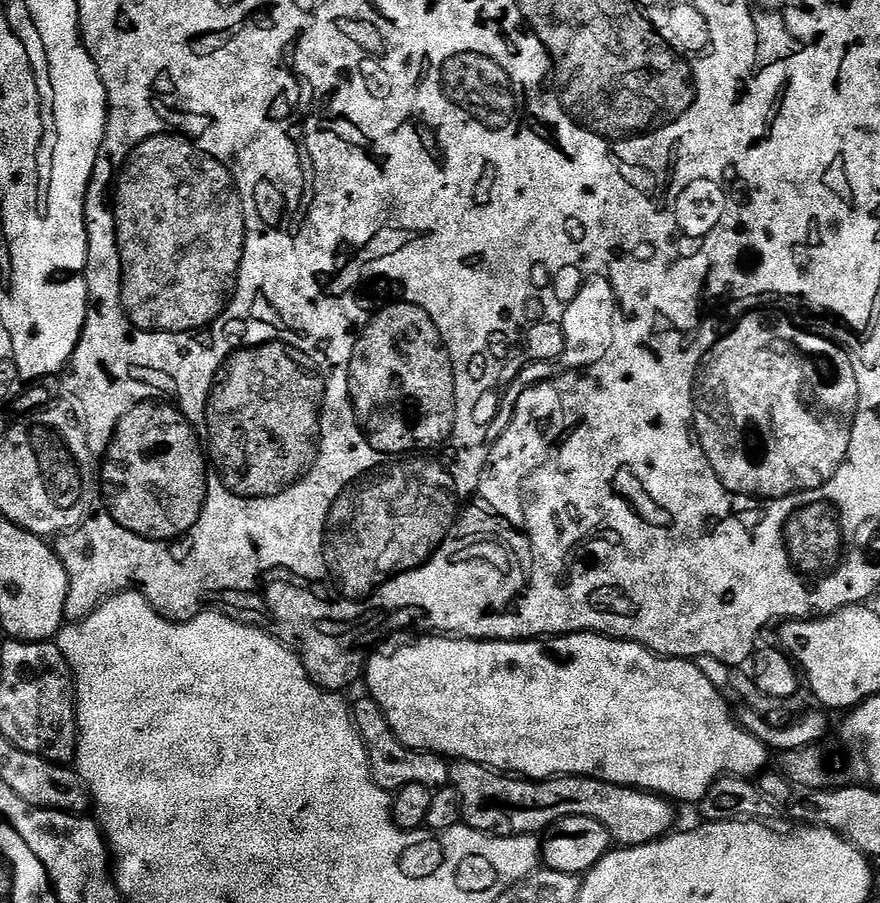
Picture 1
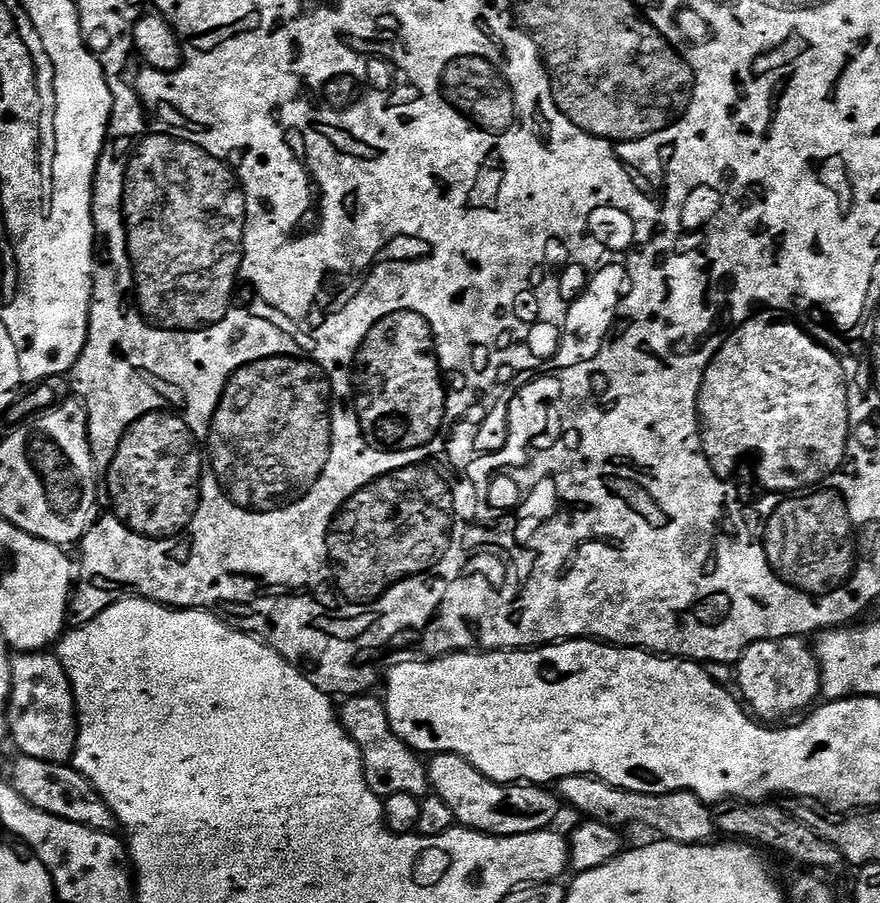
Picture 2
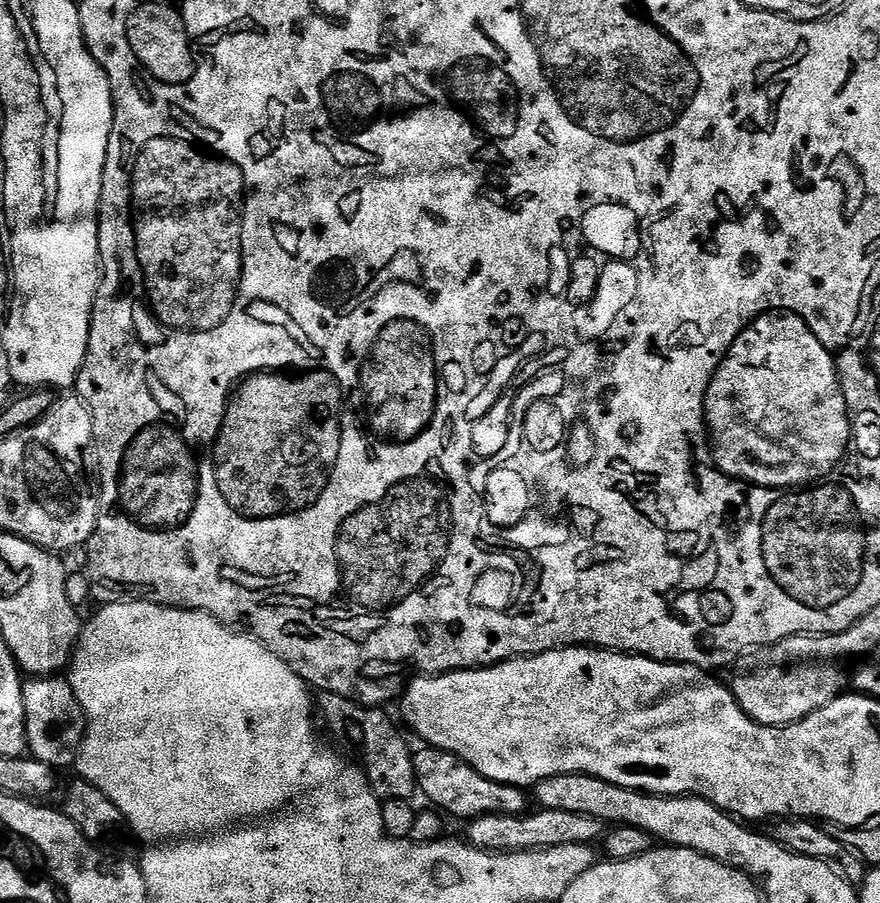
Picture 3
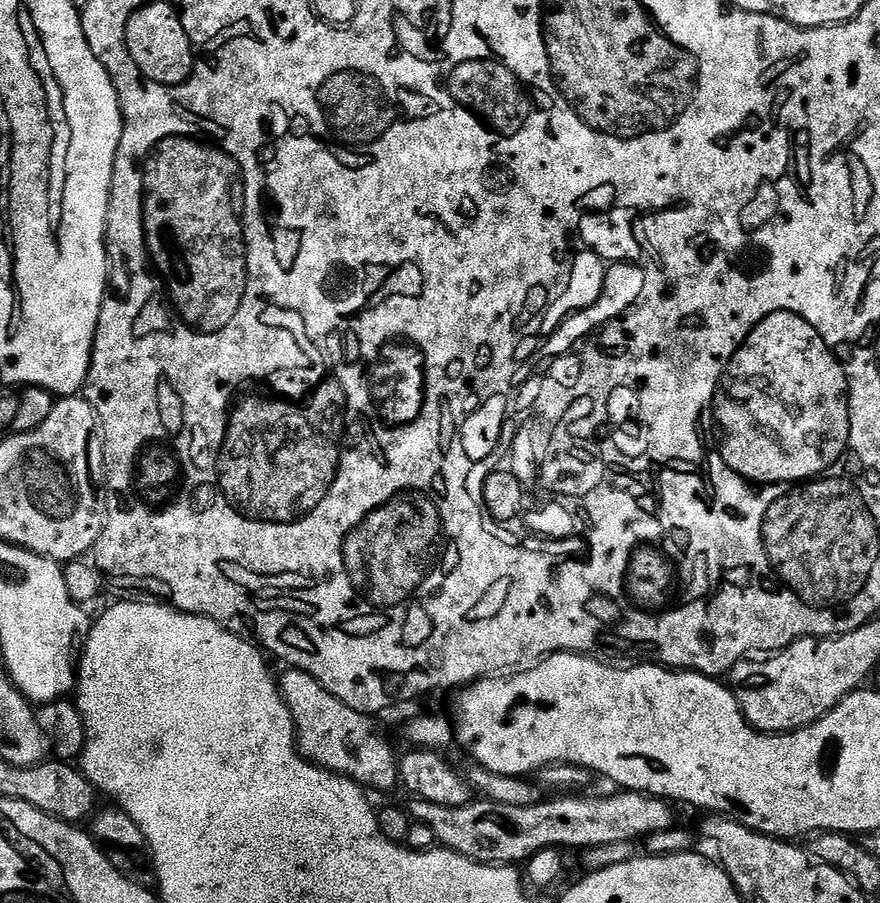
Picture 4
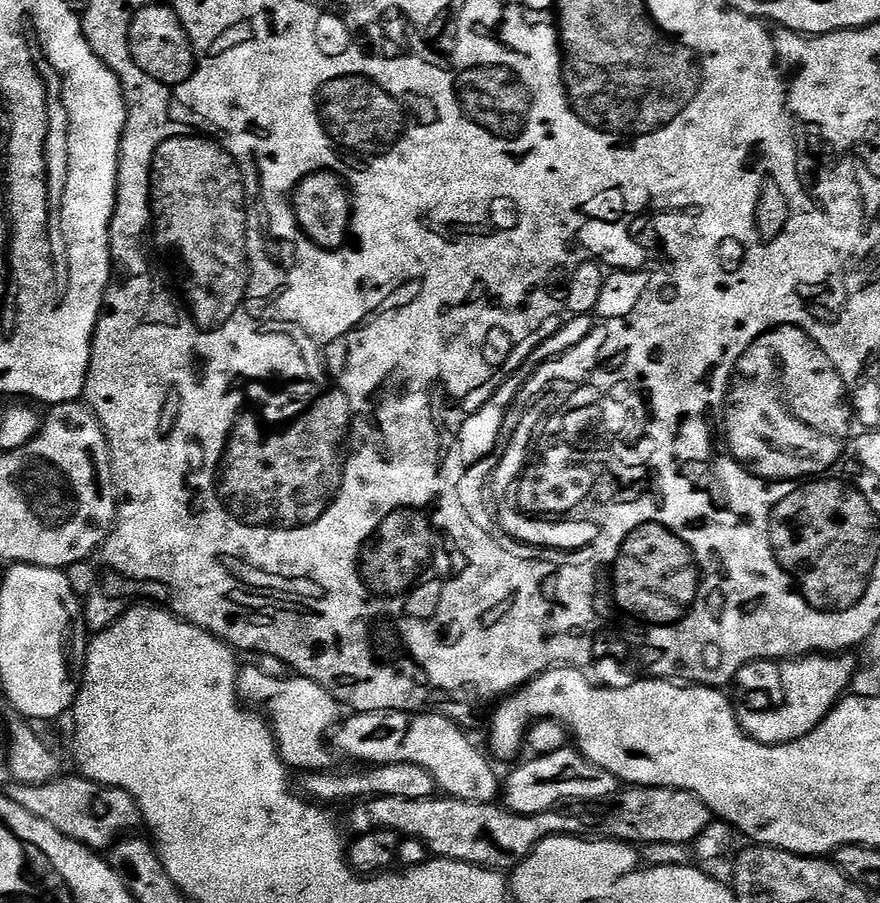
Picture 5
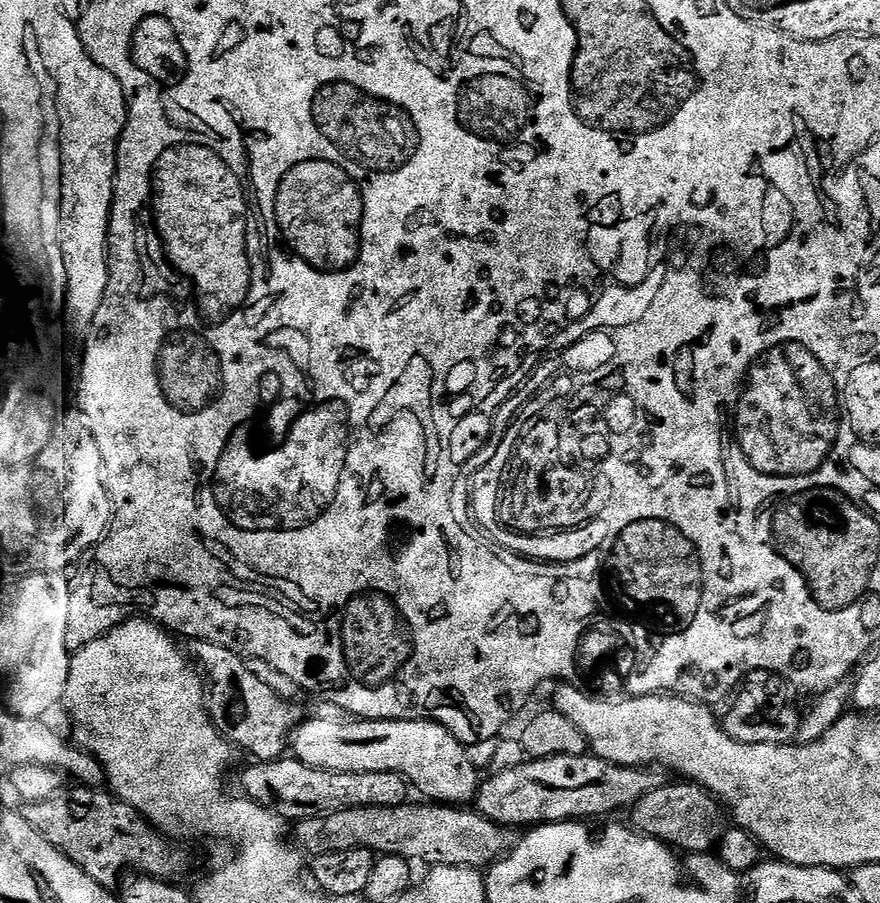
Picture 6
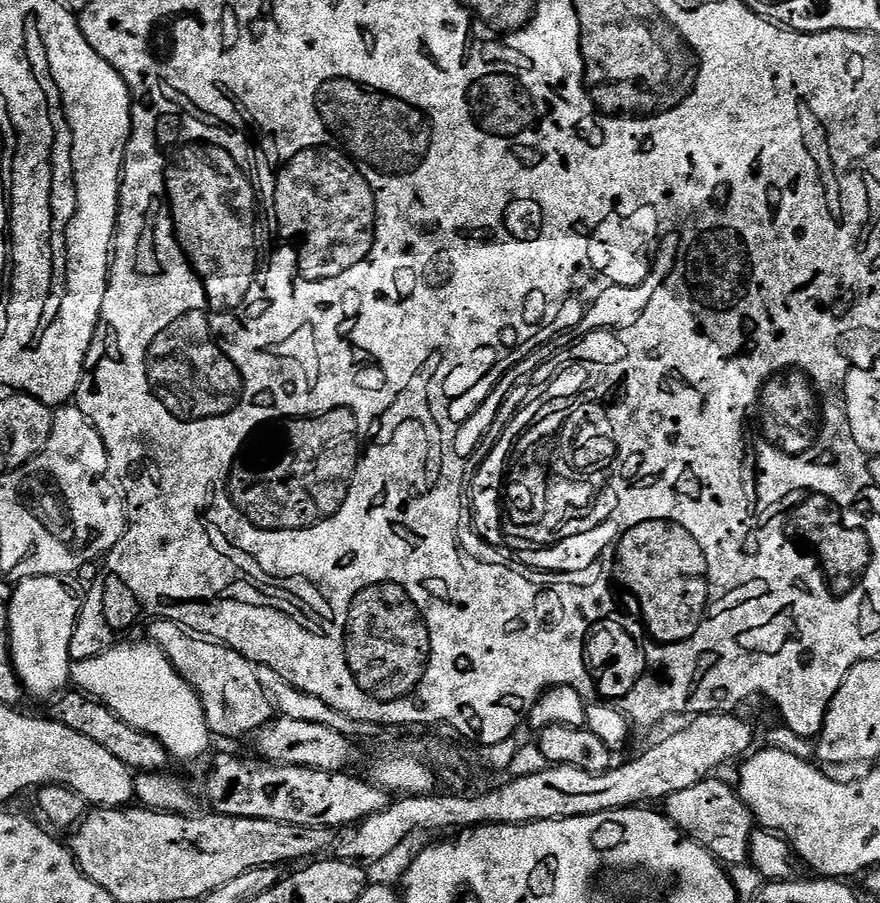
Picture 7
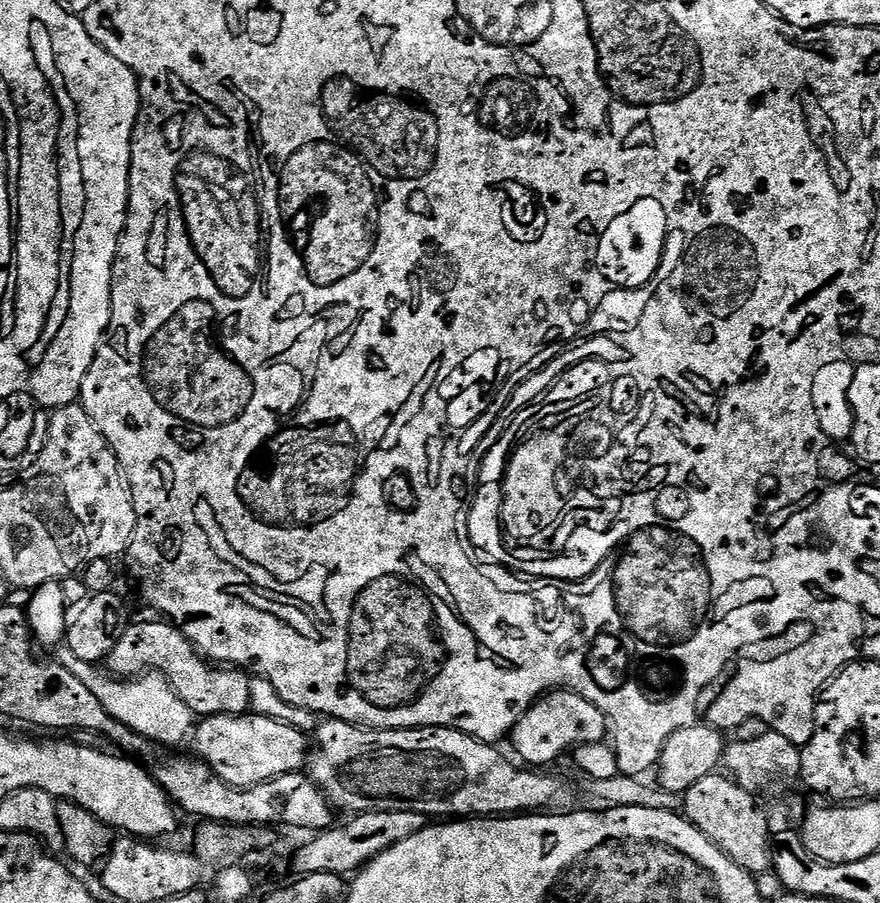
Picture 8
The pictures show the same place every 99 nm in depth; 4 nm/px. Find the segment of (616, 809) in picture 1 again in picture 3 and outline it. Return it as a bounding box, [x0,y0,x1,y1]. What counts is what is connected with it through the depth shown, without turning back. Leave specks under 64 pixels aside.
[412,746,530,822]

